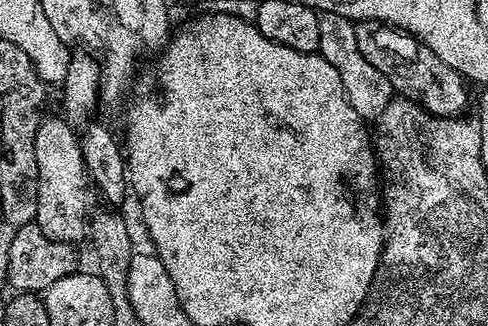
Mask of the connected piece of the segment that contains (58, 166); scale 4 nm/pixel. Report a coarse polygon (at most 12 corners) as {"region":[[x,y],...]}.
{"region":[[64,117],[34,137],[36,225],[56,243],[87,235],[81,141]]}

